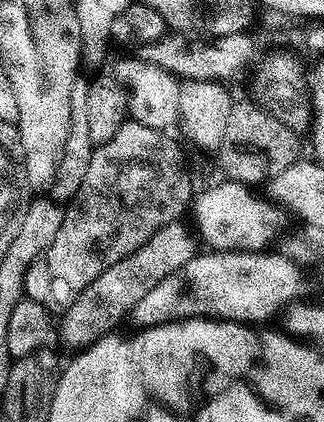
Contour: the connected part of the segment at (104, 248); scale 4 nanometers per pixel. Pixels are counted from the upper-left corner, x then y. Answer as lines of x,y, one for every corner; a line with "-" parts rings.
128,121
121,125
121,129
117,129
117,133
113,133
113,137
109,137
109,141
98,144
92,150
87,182
66,204
61,229
57,229
53,245
49,245
49,249
37,256
33,265
29,265
23,286
26,298
43,303
49,309
70,307
103,270
141,248
162,226
184,218
183,210
186,207
188,210
193,203
191,171
187,168
187,159
178,141
169,136
167,131

